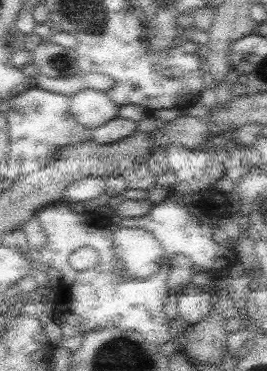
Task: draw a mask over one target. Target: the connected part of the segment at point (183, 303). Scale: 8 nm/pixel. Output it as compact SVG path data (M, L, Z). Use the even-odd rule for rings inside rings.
M193 283L188 284L177 297L177 310L180 317L193 326L203 317L209 316L211 312L211 295L205 289L195 286Z

